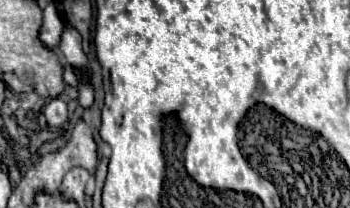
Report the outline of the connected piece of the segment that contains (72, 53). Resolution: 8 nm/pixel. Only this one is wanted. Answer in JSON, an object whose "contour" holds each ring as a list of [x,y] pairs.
{"contour":[[[63,25],[63,31],[61,31],[61,41],[59,41],[59,51],[63,53],[63,57],[75,65],[75,67],[89,67],[87,63],[87,57],[81,49],[81,35],[77,29],[73,29],[71,25]]]}

